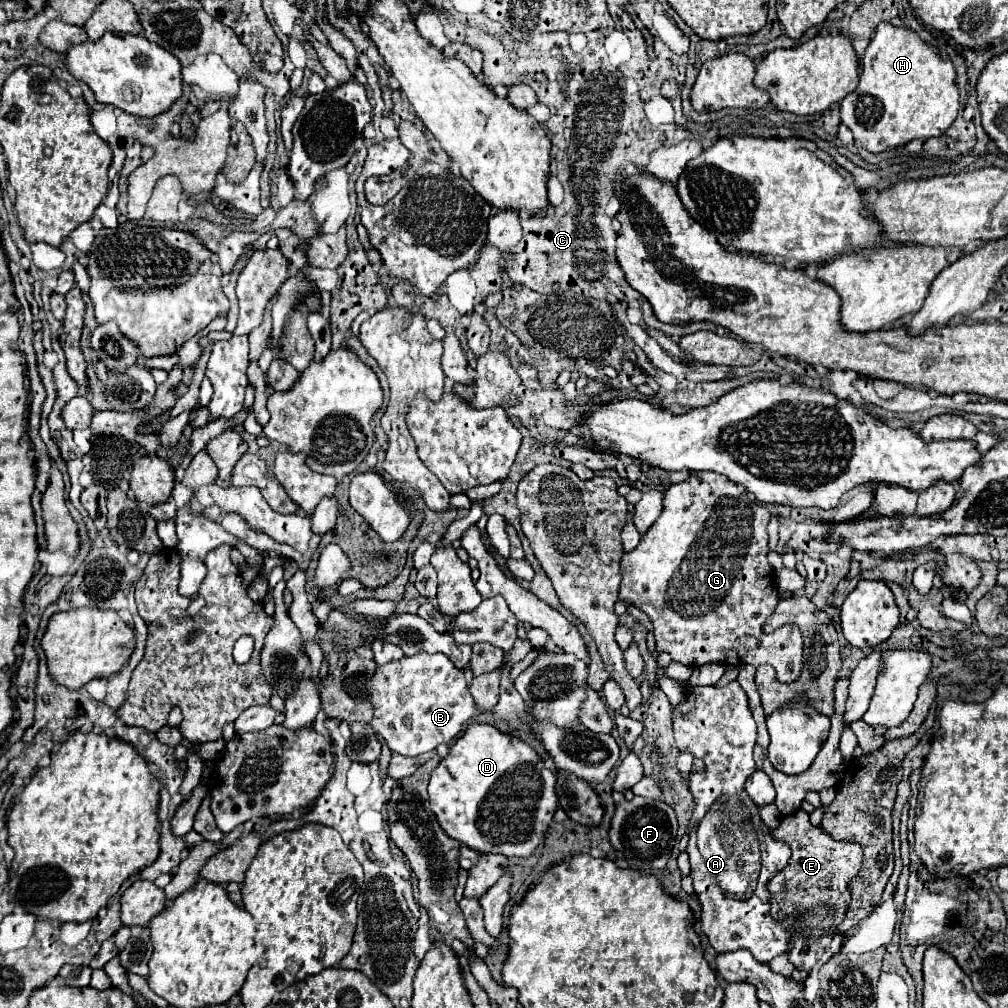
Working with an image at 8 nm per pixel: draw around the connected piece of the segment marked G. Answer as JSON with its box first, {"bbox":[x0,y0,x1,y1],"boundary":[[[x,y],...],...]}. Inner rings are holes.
{"bbox":[619,472,803,682],"boundary":[[[691,472],[693,478],[679,482],[675,486],[671,486],[665,496],[663,496],[663,512],[661,516],[655,520],[655,524],[641,536],[641,542],[635,550],[625,552],[621,558],[621,590],[619,590],[619,598],[629,602],[631,606],[639,608],[641,612],[645,612],[653,624],[653,632],[655,632],[655,642],[657,642],[657,652],[669,652],[671,660],[681,662],[685,666],[703,666],[709,662],[721,662],[721,664],[733,664],[733,666],[741,666],[741,664],[753,664],[753,666],[761,666],[761,664],[769,664],[775,668],[777,678],[789,682],[795,680],[801,672],[801,654],[803,654],[803,638],[797,626],[793,628],[777,628],[777,636],[767,636],[761,626],[765,622],[765,618],[769,618],[777,606],[777,582],[775,582],[775,574],[773,568],[767,562],[767,524],[769,524],[769,510],[761,504],[757,504],[749,492],[745,488],[741,488],[739,484],[731,482],[729,478],[721,476],[721,474],[713,474],[713,472]]]}

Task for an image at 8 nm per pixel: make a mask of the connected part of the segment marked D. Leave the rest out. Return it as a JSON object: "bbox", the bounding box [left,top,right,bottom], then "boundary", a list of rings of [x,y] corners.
{"bbox":[429,724,559,858],"boundary":[[[471,724],[455,740],[449,756],[433,770],[429,800],[441,828],[445,828],[449,836],[481,854],[503,854],[507,858],[529,858],[545,838],[549,824],[553,822],[553,814],[559,808],[555,776],[545,768],[539,754],[523,740],[503,734],[489,724]]]}

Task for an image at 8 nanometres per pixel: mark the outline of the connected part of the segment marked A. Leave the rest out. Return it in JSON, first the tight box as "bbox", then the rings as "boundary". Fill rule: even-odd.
{"bbox":[673,682,789,962],"boundary":[[[729,682],[727,686],[693,686],[685,692],[685,698],[673,706],[673,732],[675,744],[681,752],[693,754],[693,758],[701,758],[705,762],[705,772],[695,772],[689,778],[689,788],[695,796],[695,812],[689,822],[689,858],[691,858],[691,874],[693,874],[693,888],[697,898],[703,906],[701,928],[709,938],[709,944],[715,952],[731,952],[739,948],[747,948],[753,956],[761,962],[769,962],[771,958],[789,952],[789,932],[775,924],[769,914],[769,892],[767,880],[775,876],[785,862],[789,862],[789,846],[781,840],[773,840],[769,836],[769,828],[761,822],[757,806],[747,798],[743,792],[743,782],[747,780],[749,772],[755,770],[753,762],[753,746],[757,738],[757,726],[751,716],[751,708],[747,702],[747,694],[737,682]],[[705,816],[715,816],[709,836],[699,836],[699,826],[705,822]]]}

